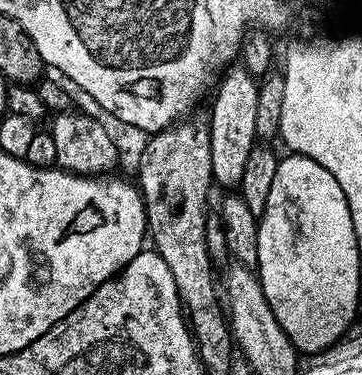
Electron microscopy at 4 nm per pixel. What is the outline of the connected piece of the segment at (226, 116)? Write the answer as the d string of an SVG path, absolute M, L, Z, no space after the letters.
M231 65L222 72L223 80L215 91L215 100L211 103L211 177L223 189L238 188L241 173L245 171L245 160L252 148L257 145L257 79L248 73L242 65Z

